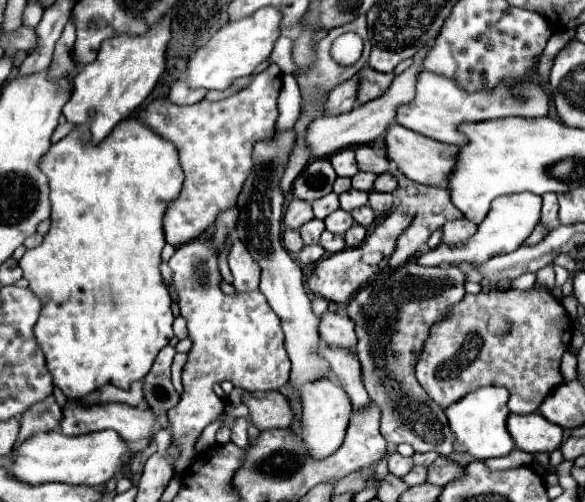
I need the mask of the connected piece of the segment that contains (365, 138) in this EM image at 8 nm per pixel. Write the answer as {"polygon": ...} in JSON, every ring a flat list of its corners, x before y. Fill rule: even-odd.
{"polygon":[[427,44,413,60,413,64,399,76,395,76,391,88,381,96,375,98,375,102,367,102,367,104,359,104,353,110,349,110,347,114,339,114,339,116,325,116,325,118,317,118,309,130,307,130,307,144,311,146,313,158,323,158,329,156,337,150,349,148,349,146,361,146,361,144,371,144,375,138,383,136,387,132,387,126,391,126,395,122,395,114,397,108,411,102,415,98,415,82,419,78,419,70,423,70,423,58,427,54,427,50,431,48,431,44]]}

